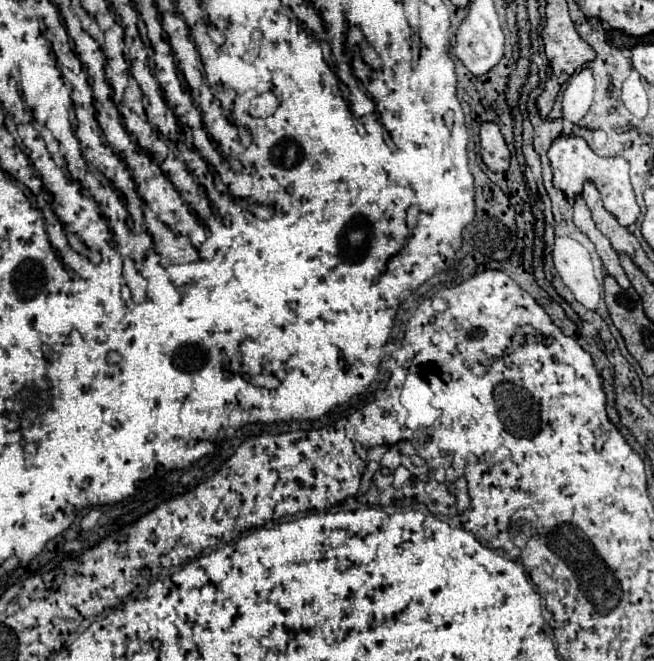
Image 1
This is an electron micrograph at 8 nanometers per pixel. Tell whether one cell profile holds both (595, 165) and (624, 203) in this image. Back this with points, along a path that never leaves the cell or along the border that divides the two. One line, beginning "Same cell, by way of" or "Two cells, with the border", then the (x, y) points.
Same cell, by way of (626, 194)

